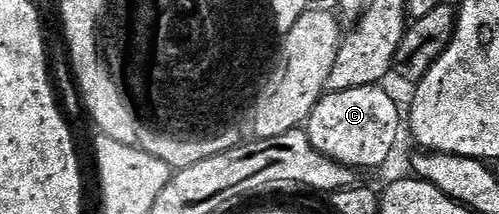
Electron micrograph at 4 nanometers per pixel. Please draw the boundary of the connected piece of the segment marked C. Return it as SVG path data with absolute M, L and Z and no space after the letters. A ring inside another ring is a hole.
M367 84L357 88L347 88L341 92L328 92L321 96L319 102L306 121L306 131L310 142L322 154L326 154L339 164L347 164L349 168L363 170L363 168L376 168L384 164L392 156L396 148L396 139L400 136L402 128L402 108L396 105L396 100L384 89L384 86Z

